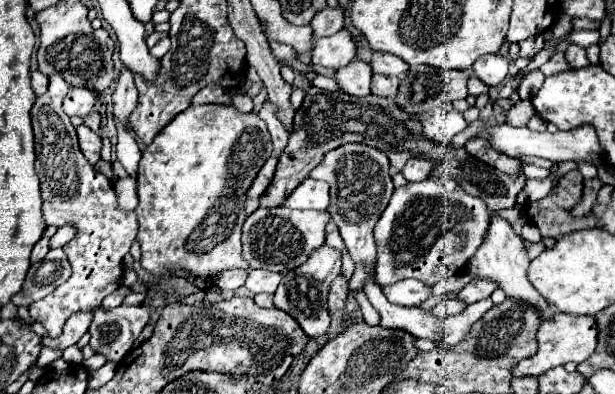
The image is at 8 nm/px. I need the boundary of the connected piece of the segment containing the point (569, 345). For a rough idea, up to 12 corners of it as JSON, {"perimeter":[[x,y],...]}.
{"perimeter":[[596,319],[542,321],[538,353],[512,377],[582,363],[596,349]]}

